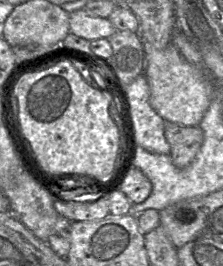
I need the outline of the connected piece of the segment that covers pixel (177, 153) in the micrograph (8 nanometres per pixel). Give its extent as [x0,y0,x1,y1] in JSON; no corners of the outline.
[164,121,204,169]

